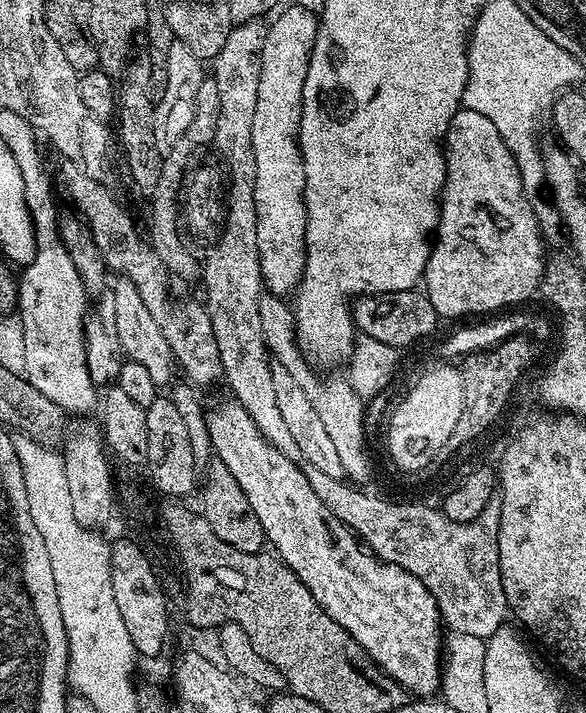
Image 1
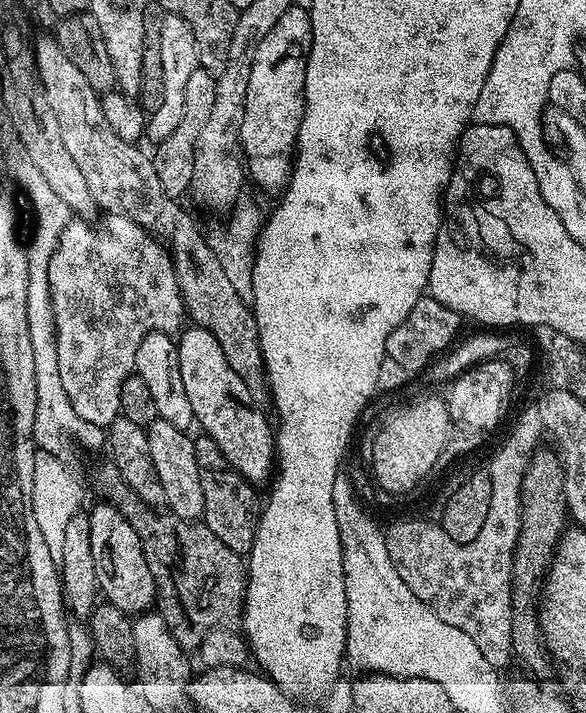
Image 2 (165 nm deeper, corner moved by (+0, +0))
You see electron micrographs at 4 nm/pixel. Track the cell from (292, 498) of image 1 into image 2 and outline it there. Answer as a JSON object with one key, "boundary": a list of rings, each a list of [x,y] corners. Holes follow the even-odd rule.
{"boundary":[[[188,326],[179,333],[178,364],[182,366],[182,386],[186,386],[186,394],[190,397],[190,410],[197,425],[201,424],[203,435],[209,436],[222,450],[222,454],[239,472],[254,486],[260,486],[264,479],[267,481],[273,475],[276,463],[276,437],[273,425],[264,417],[262,409],[256,405],[257,397],[242,382],[238,374],[234,374],[234,366],[226,362],[226,354],[222,354],[222,346],[210,330]]]}

